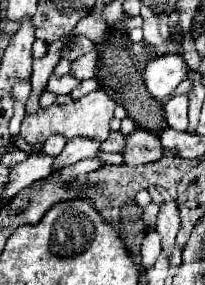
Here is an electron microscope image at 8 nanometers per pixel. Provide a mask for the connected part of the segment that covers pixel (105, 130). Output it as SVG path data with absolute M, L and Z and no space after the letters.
M99 89L99 91L93 91L93 93L89 93L77 101L71 101L67 105L39 109L35 115L27 115L21 123L19 137L25 139L29 145L43 143L53 133L61 133L67 139L93 137L93 139L105 141L109 137L109 121L113 117L113 109L115 109L115 101L103 89Z

